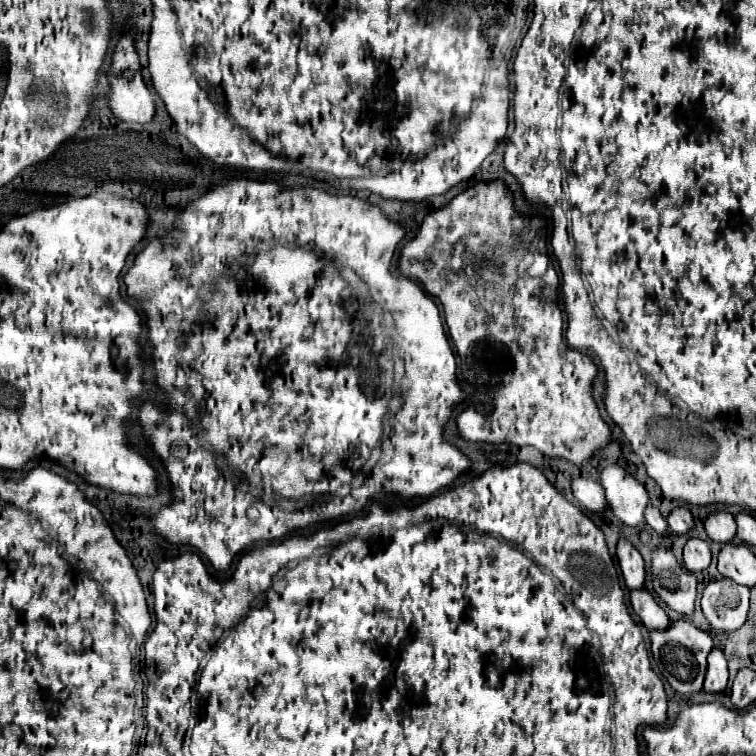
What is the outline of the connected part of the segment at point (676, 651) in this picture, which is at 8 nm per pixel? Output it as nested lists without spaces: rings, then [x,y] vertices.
[[[674,620],[666,632],[652,632],[652,666],[658,674],[666,678],[666,682],[680,694],[692,696],[702,690],[706,676],[706,660],[714,650],[714,640],[708,632],[696,628],[688,620]]]

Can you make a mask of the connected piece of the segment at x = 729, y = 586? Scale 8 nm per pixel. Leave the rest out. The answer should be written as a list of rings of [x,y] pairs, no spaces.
[[[730,578],[710,582],[702,594],[702,612],[714,630],[734,632],[748,618],[750,588]]]

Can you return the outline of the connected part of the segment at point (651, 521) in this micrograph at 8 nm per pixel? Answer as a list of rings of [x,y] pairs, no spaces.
[[[650,504],[650,508],[646,508],[646,522],[648,526],[652,526],[662,538],[668,538],[668,522],[666,518],[660,514],[660,510],[656,506]]]

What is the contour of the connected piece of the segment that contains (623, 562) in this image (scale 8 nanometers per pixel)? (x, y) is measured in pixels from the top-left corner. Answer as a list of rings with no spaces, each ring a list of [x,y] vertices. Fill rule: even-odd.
[[[620,540],[616,556],[618,556],[618,564],[620,564],[626,586],[630,590],[644,588],[644,584],[646,584],[646,564],[644,564],[644,558],[640,556],[640,552],[628,540]]]

